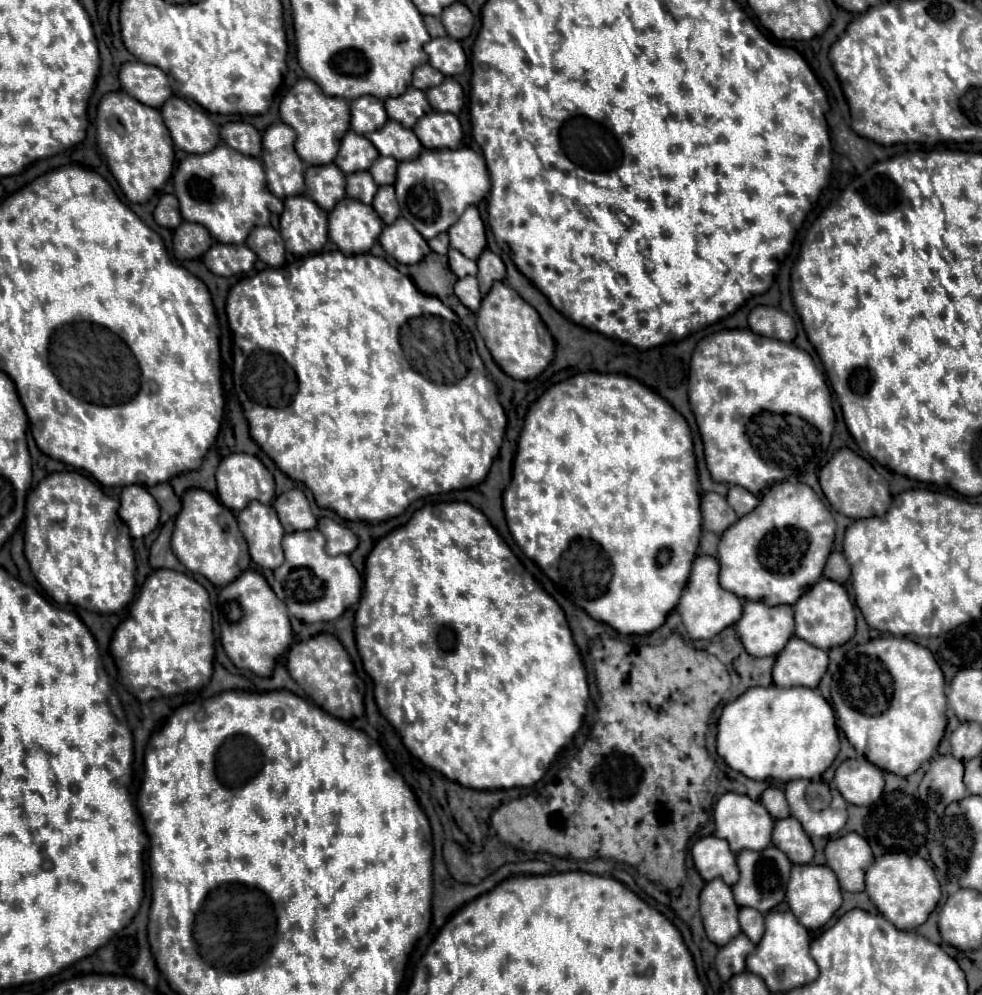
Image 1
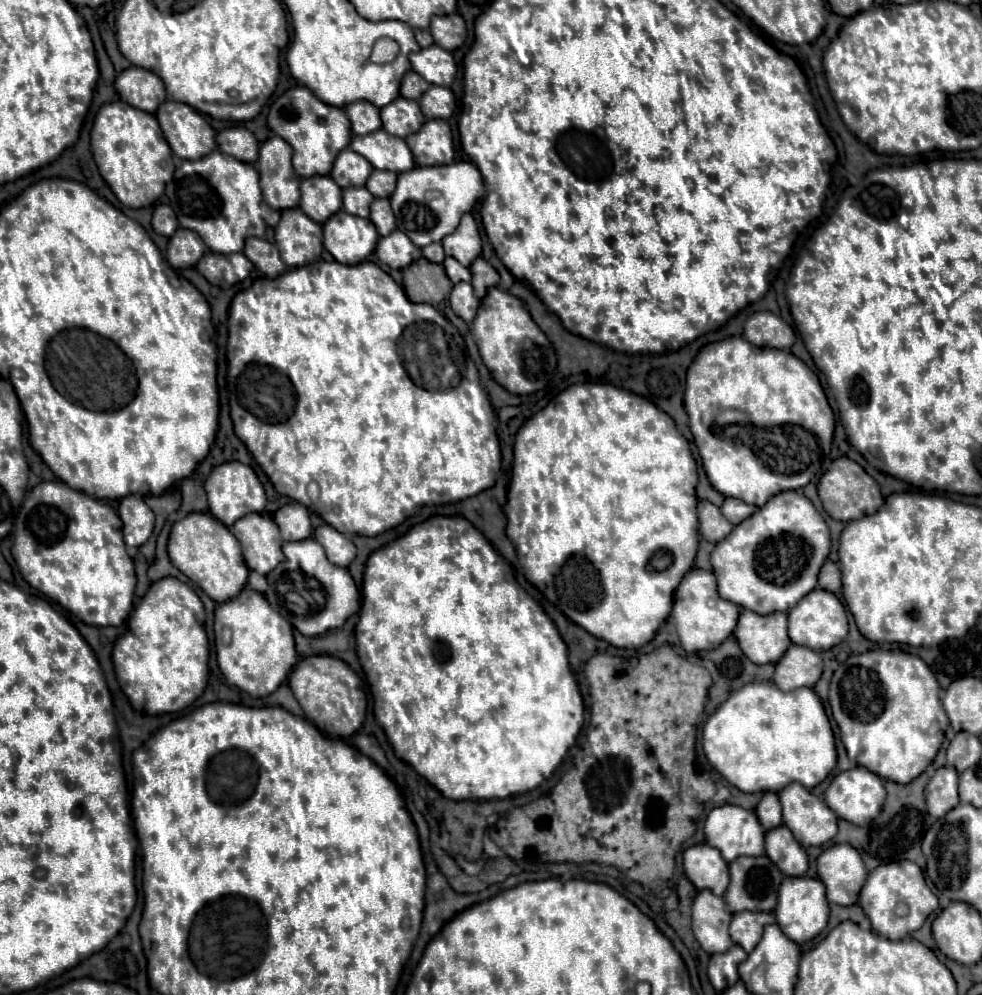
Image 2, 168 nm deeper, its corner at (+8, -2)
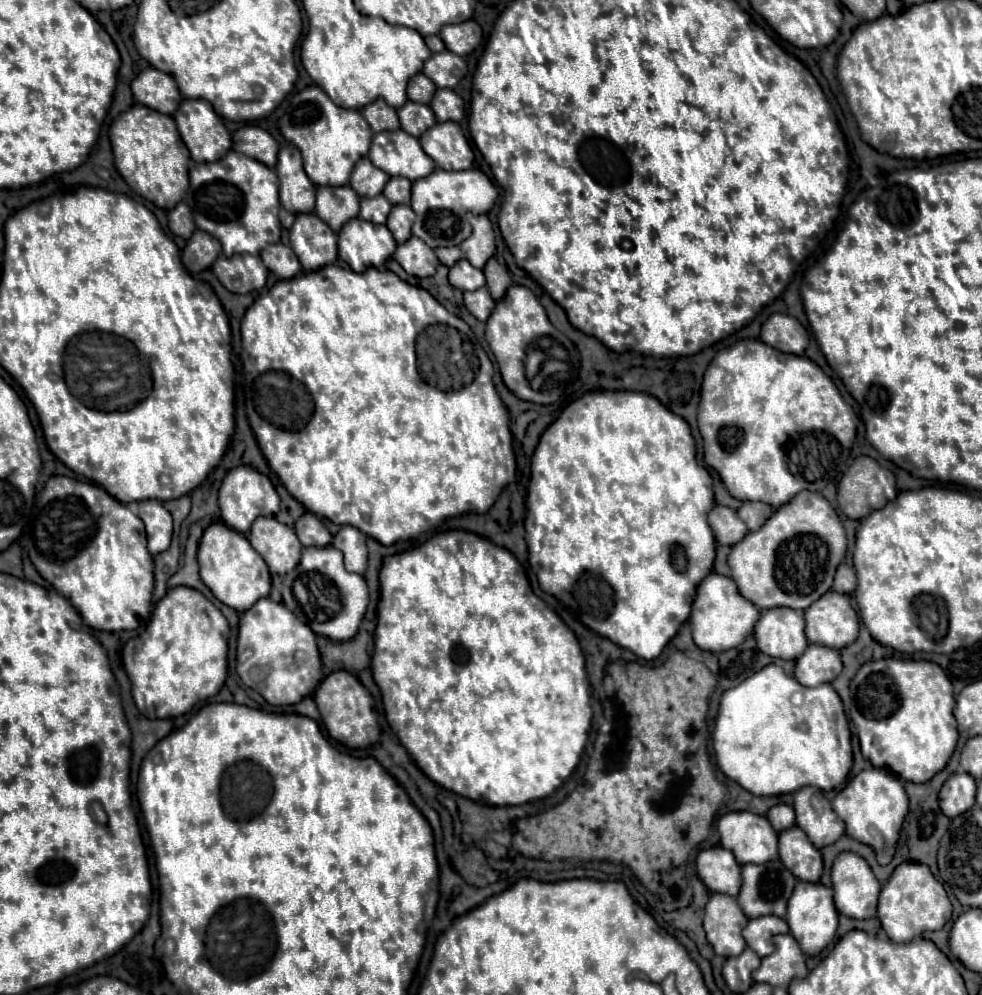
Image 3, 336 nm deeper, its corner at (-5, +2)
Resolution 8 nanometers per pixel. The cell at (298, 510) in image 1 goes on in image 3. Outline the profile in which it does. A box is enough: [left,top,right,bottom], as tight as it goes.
[294,512,332,546]

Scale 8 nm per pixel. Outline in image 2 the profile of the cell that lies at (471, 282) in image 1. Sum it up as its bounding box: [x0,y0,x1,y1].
[449,282,479,324]

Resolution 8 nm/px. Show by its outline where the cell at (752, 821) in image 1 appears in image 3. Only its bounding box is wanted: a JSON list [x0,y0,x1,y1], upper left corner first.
[718,812,778,866]

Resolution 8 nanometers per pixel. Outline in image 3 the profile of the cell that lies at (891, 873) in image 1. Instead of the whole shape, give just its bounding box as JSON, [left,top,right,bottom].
[878,862,952,944]

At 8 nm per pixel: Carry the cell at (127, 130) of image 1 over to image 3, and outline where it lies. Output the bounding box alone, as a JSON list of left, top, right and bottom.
[108,104,190,210]

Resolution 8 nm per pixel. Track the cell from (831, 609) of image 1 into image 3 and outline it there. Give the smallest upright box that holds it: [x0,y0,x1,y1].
[806,592,858,650]

